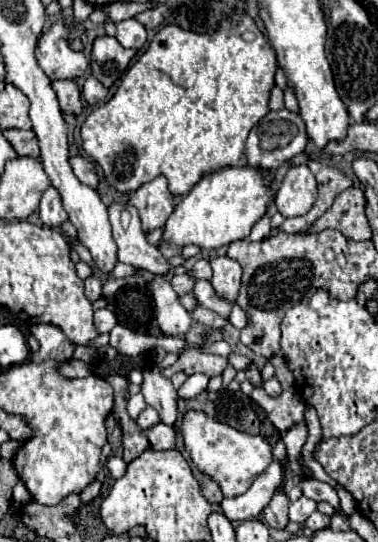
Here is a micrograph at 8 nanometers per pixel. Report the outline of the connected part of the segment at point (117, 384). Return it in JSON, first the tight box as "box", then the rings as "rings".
{"box":[107,375,175,463],"rings":[[[109,375],[107,381],[115,389],[113,415],[123,429],[123,461],[125,463],[131,463],[135,457],[139,457],[147,449],[171,449],[171,447],[175,447],[173,427],[159,423],[153,429],[141,429],[135,423],[135,419],[131,419],[127,415],[125,405],[127,405],[127,399],[129,399],[129,391],[127,391],[129,383],[127,383],[125,377]]]}

